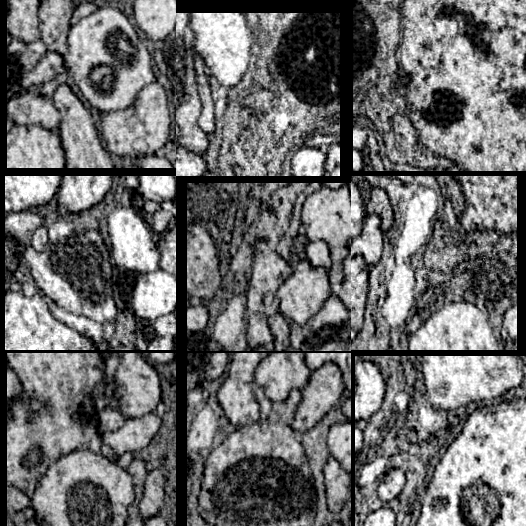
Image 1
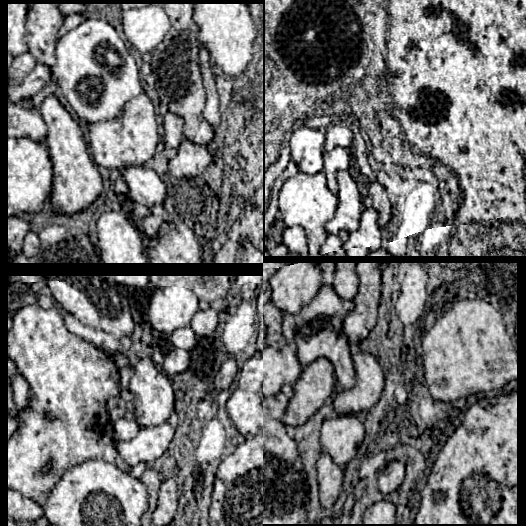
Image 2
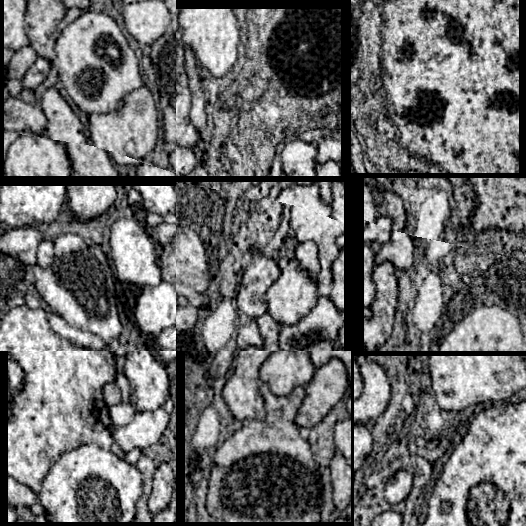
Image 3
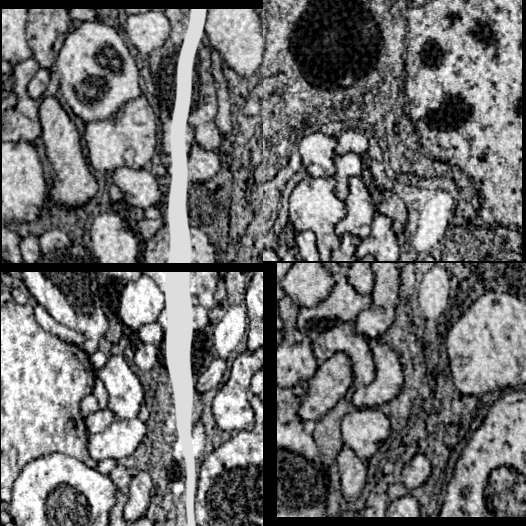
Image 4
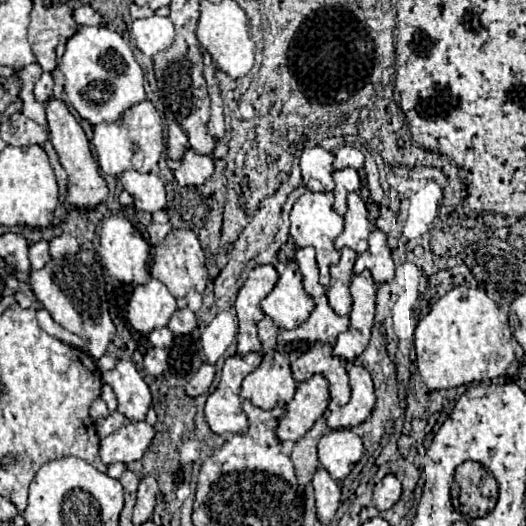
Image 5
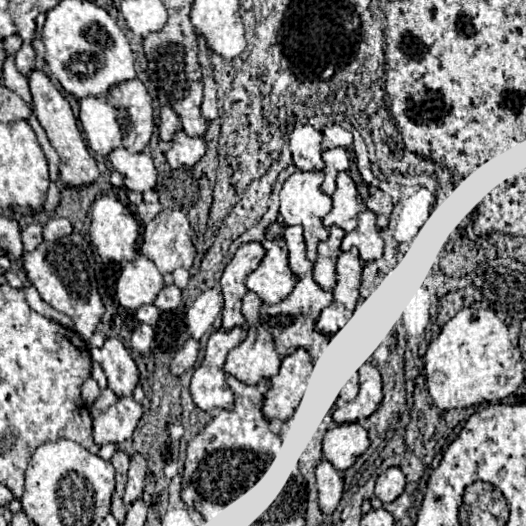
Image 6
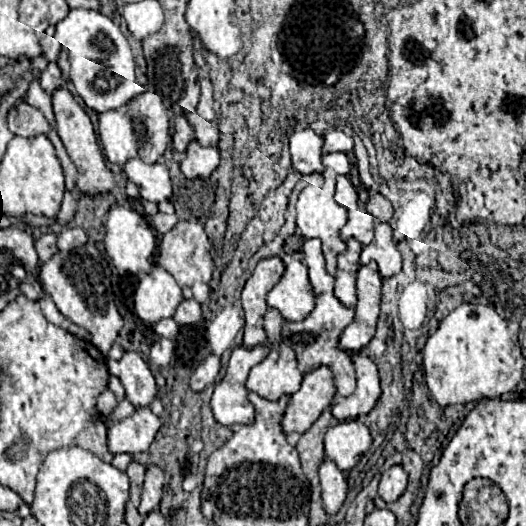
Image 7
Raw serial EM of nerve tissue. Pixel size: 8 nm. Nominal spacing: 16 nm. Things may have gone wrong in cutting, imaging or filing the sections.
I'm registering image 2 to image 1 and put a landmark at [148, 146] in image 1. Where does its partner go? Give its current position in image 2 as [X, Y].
[137, 158]

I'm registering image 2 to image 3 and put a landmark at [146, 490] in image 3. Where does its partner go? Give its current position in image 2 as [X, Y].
[151, 504]

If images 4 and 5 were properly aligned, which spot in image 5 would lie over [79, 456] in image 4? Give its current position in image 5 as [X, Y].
[91, 461]

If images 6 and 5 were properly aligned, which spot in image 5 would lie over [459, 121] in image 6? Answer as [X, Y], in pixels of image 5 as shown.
[467, 116]

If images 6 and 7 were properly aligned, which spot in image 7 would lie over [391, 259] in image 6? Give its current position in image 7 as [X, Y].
[410, 273]

